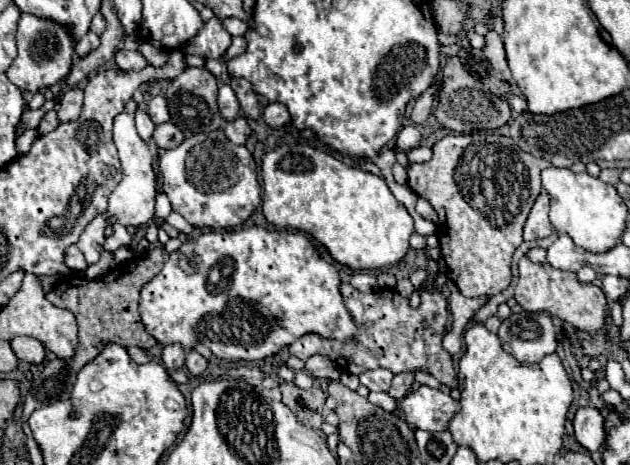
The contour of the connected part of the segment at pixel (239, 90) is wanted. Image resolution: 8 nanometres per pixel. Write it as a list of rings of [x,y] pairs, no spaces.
[[[231,78],[231,88],[241,104],[243,116],[247,120],[259,120],[261,108],[259,108],[259,102],[257,102],[257,96],[255,96],[251,84],[247,80],[241,80],[241,78]]]

